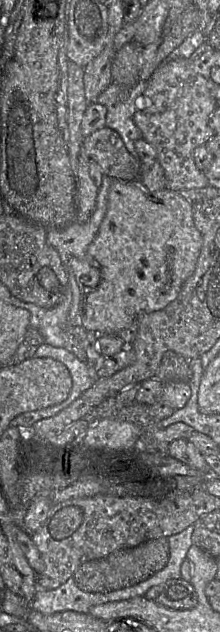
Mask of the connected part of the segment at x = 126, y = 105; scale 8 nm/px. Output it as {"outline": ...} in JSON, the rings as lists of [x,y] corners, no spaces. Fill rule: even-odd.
{"outline":[[[140,80],[132,88],[110,83],[96,99],[96,103],[107,109],[105,127],[116,131],[134,156],[137,156],[134,141],[142,137],[133,121],[135,99],[143,94],[146,86],[147,82],[144,80]]]}

